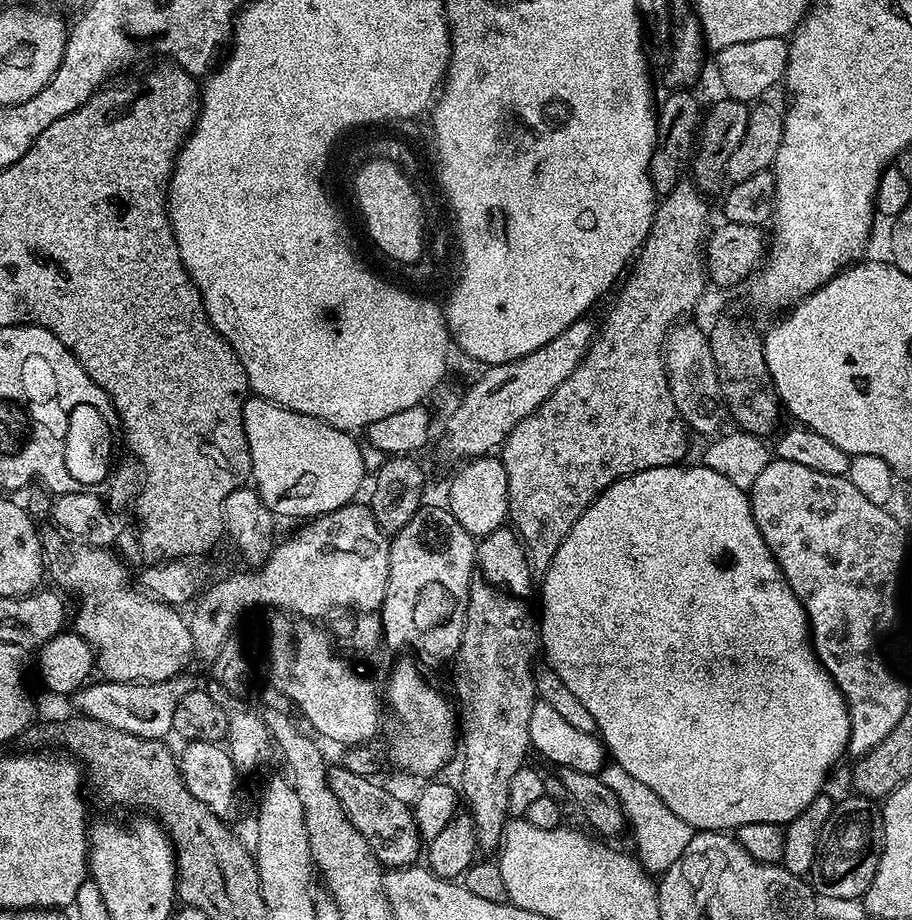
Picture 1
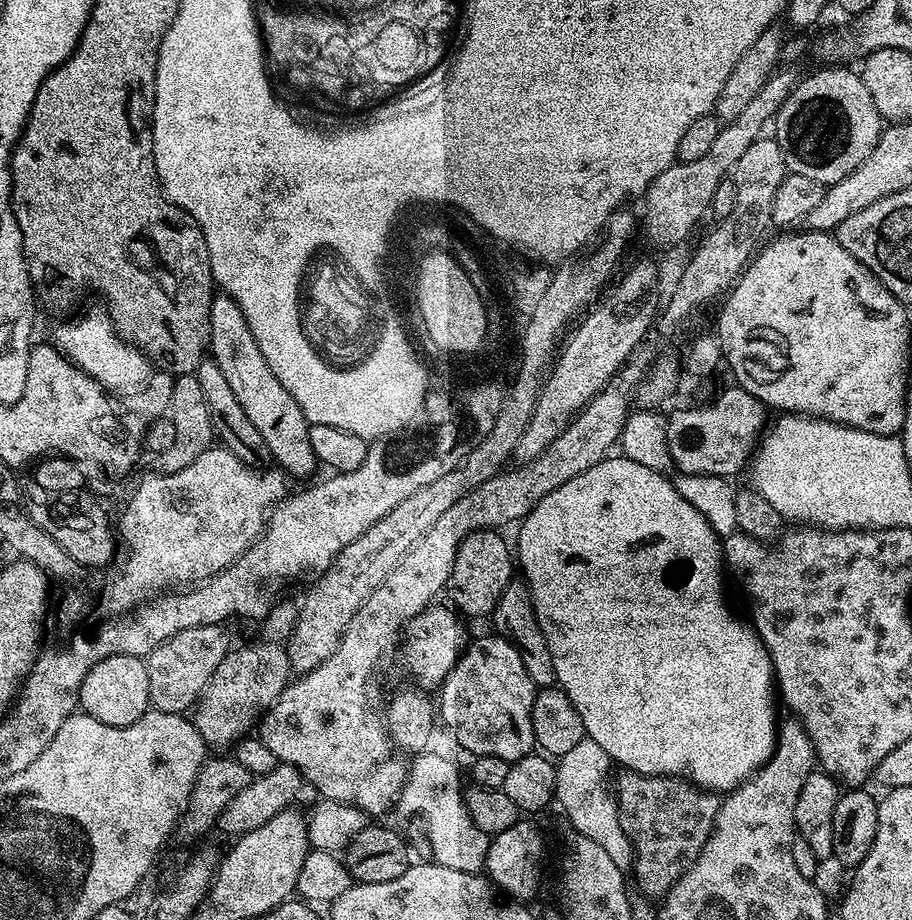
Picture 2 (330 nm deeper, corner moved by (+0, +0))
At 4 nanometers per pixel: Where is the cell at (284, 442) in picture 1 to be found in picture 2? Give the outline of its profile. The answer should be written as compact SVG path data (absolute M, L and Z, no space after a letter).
M213 295L210 306L208 348L210 359L218 362L222 375L226 377L228 385L234 389L242 410L246 410L246 418L250 418L258 434L266 438L269 457L289 477L310 475L315 468L318 468L318 461L314 454L314 446L310 446L308 420L302 414L298 402L290 398L286 386L282 386L282 382L274 378L270 366L266 366L266 358L262 358L262 350L258 350L258 342L254 342L254 334L250 334L246 316L239 309L238 302L228 295Z

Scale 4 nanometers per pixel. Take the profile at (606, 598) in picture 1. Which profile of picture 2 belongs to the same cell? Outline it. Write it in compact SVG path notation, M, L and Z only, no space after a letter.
M623 454L609 455L608 459L598 462L598 466L590 466L586 474L578 474L578 478L570 478L570 482L565 482L563 486L558 486L558 490L550 490L542 502L538 502L529 510L527 516L519 521L518 529L520 533L514 540L514 556L518 561L518 568L522 573L522 579L527 584L532 595L532 605L534 614L538 618L538 626L546 638L546 646L550 646L550 658L554 658L554 674L556 675L556 684L574 702L574 710L582 714L584 731L586 736L593 739L594 742L602 746L602 750L609 755L612 762L615 762L621 769L647 776L674 776L681 780L687 780L696 785L697 789L707 790L717 794L728 794L740 787L745 780L749 780L760 767L772 757L772 752L776 748L776 737L778 735L778 719L776 720L776 700L774 695L774 671L772 669L772 658L768 653L763 641L760 640L759 633L752 627L747 619L739 620L732 613L732 608L728 605L728 600L724 597L724 580L726 581L726 569L724 567L724 549L722 547L721 537L711 528L710 522L698 512L675 488L673 481L666 478L663 471L656 471L647 466L642 466L639 462L634 462Z

